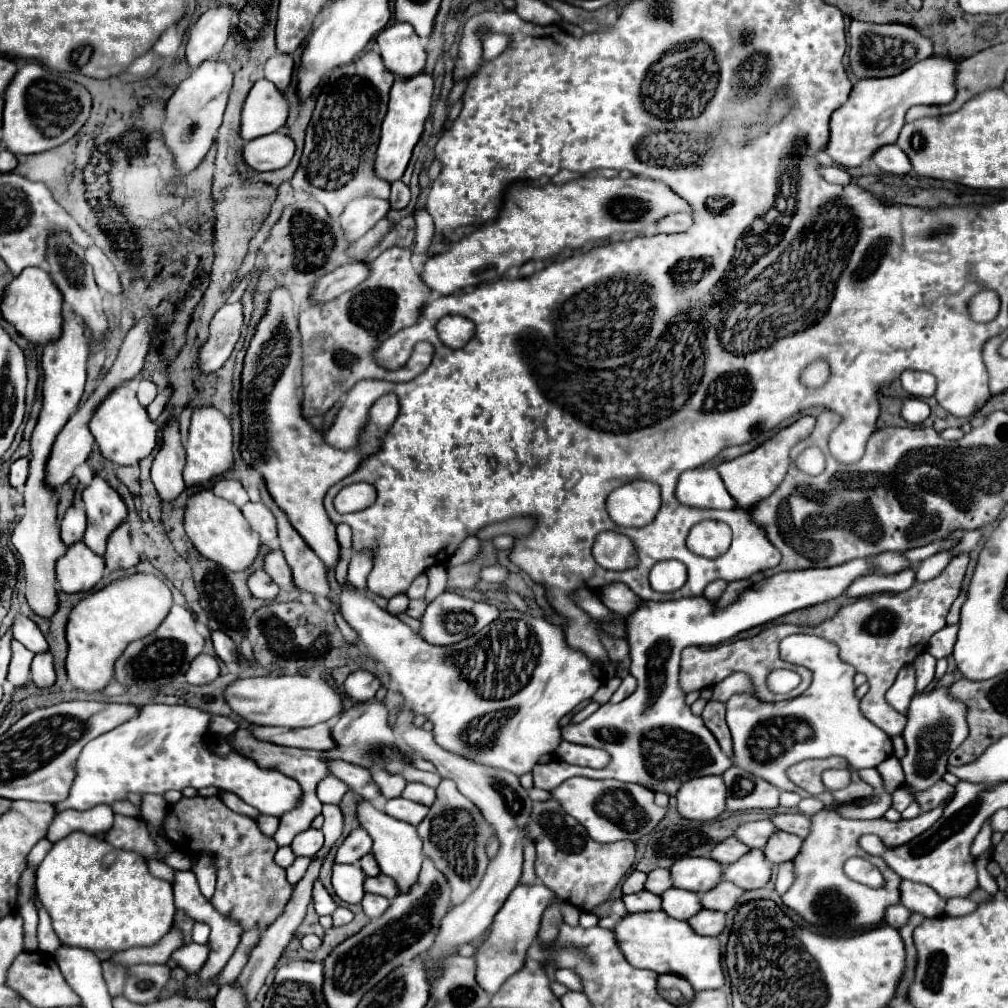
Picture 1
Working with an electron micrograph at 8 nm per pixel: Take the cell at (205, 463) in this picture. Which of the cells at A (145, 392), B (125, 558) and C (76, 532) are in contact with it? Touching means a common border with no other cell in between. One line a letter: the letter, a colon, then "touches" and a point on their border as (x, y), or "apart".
A: apart
B: apart
C: apart

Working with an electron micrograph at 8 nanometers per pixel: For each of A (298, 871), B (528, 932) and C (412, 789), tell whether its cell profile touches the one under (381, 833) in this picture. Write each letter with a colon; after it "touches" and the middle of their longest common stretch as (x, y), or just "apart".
A: apart
B: apart
C: apart

